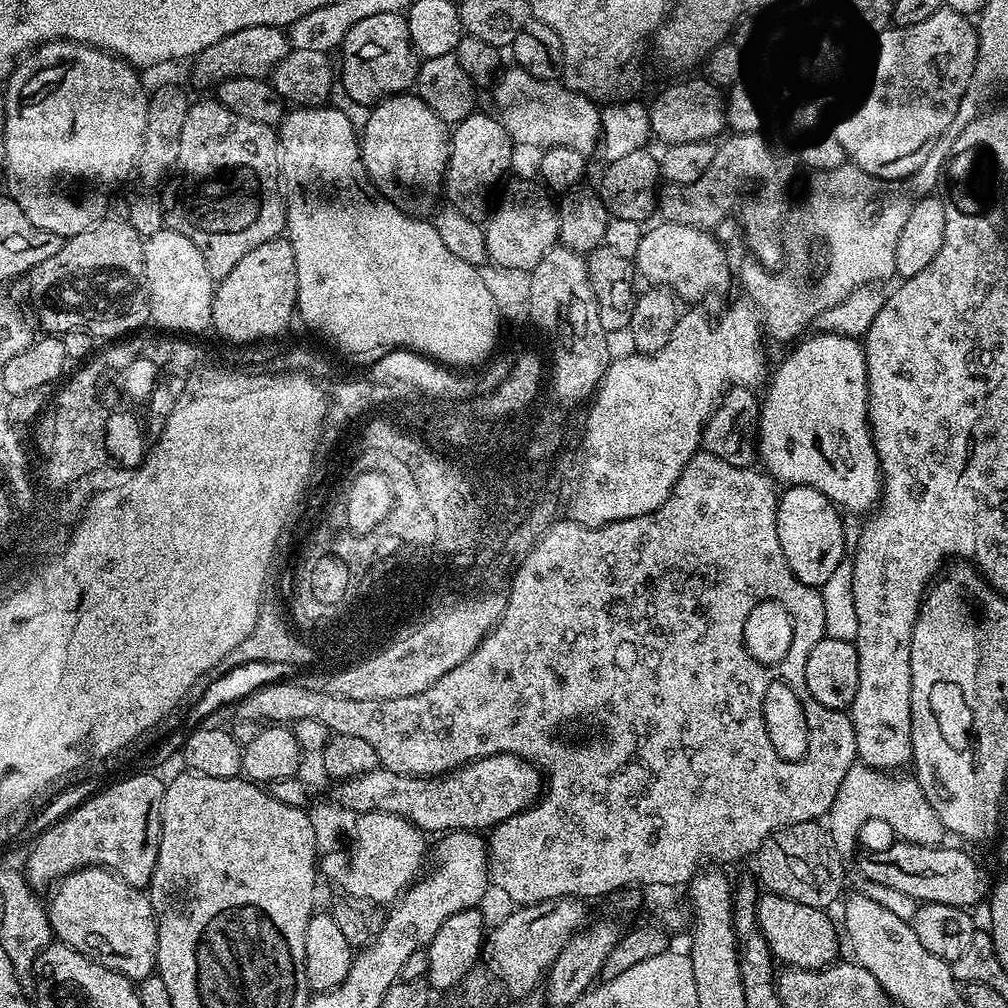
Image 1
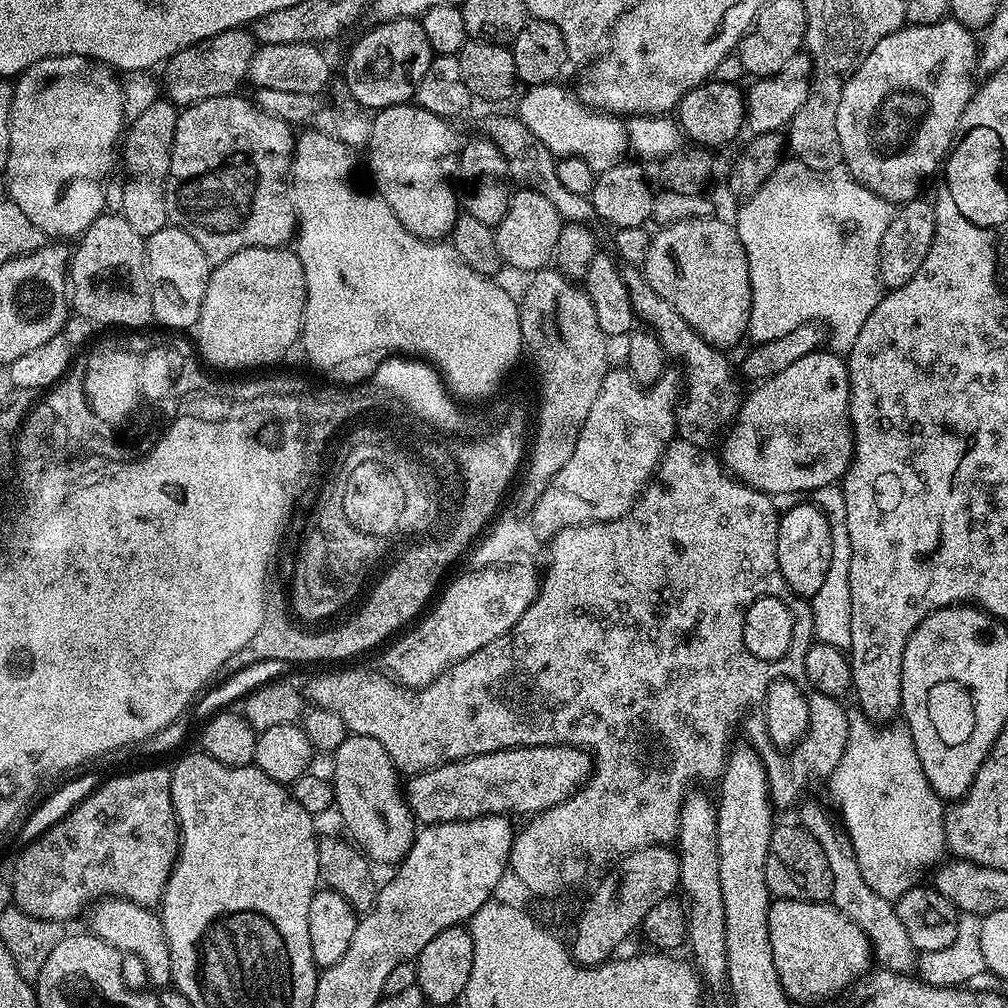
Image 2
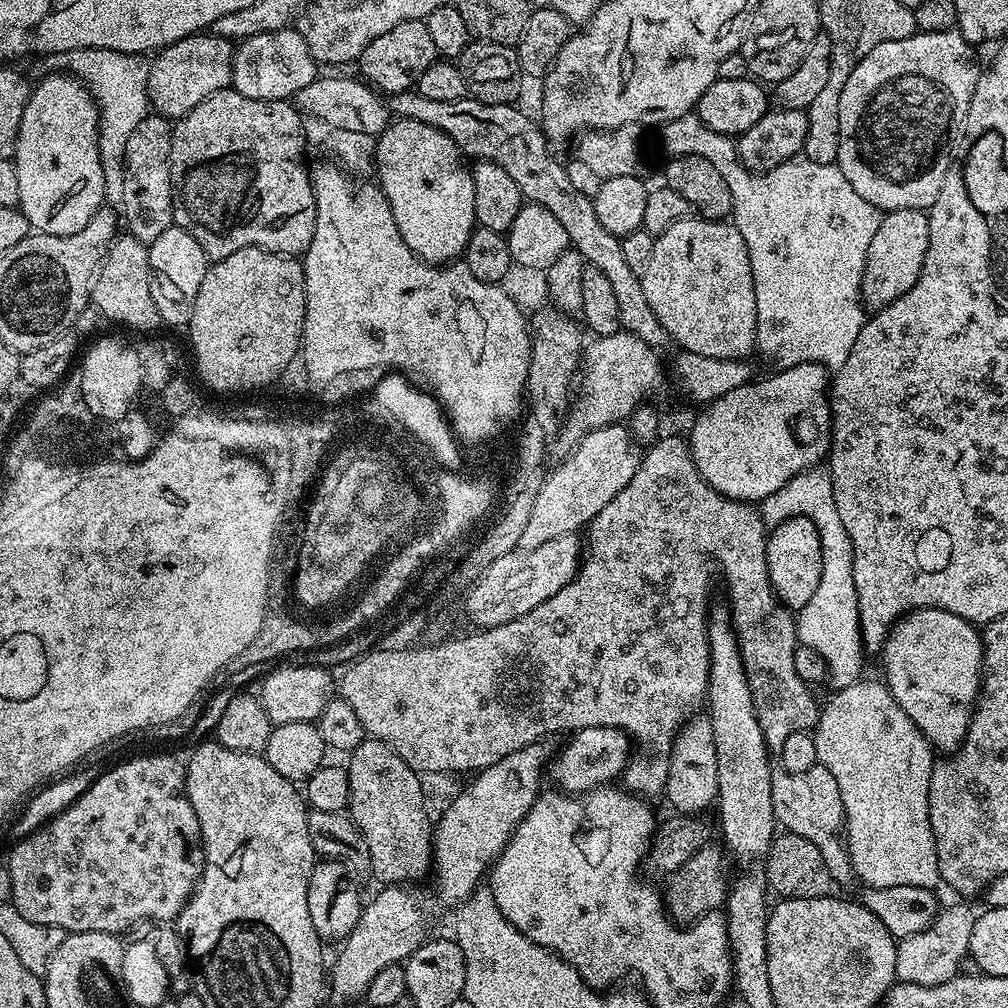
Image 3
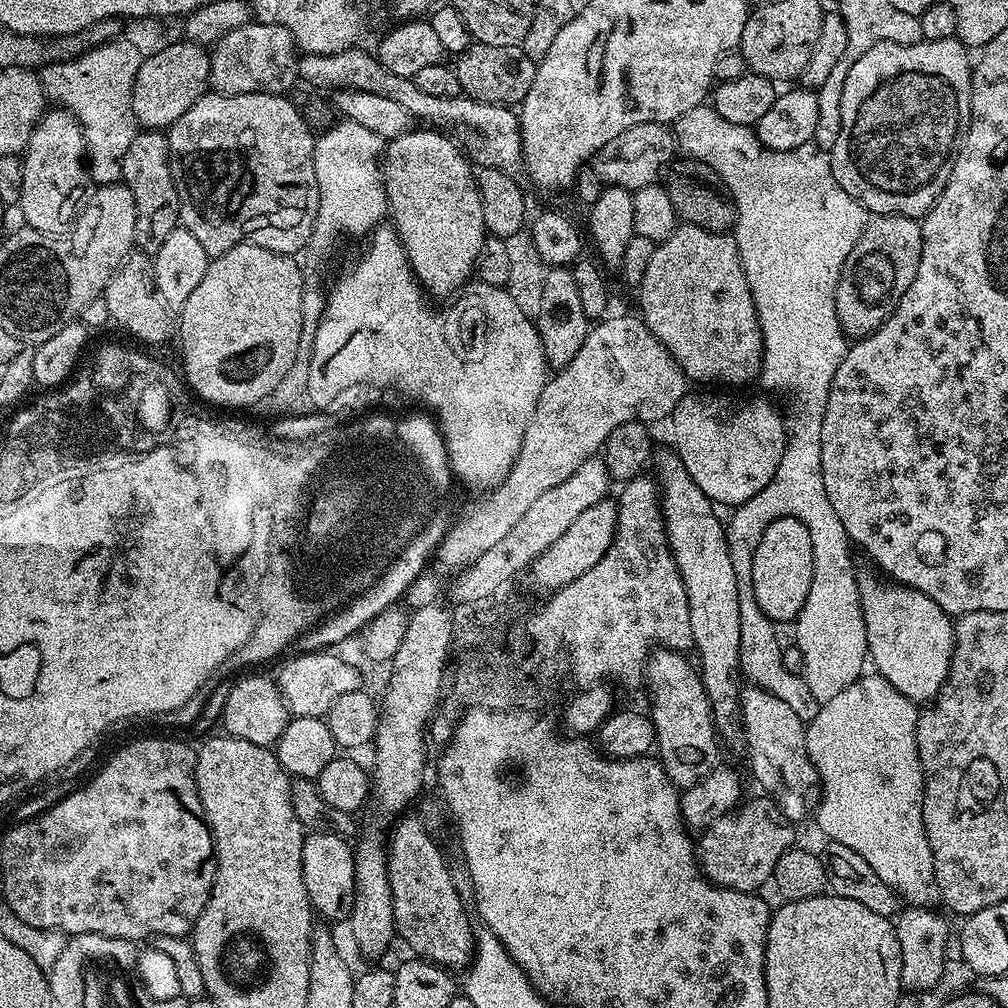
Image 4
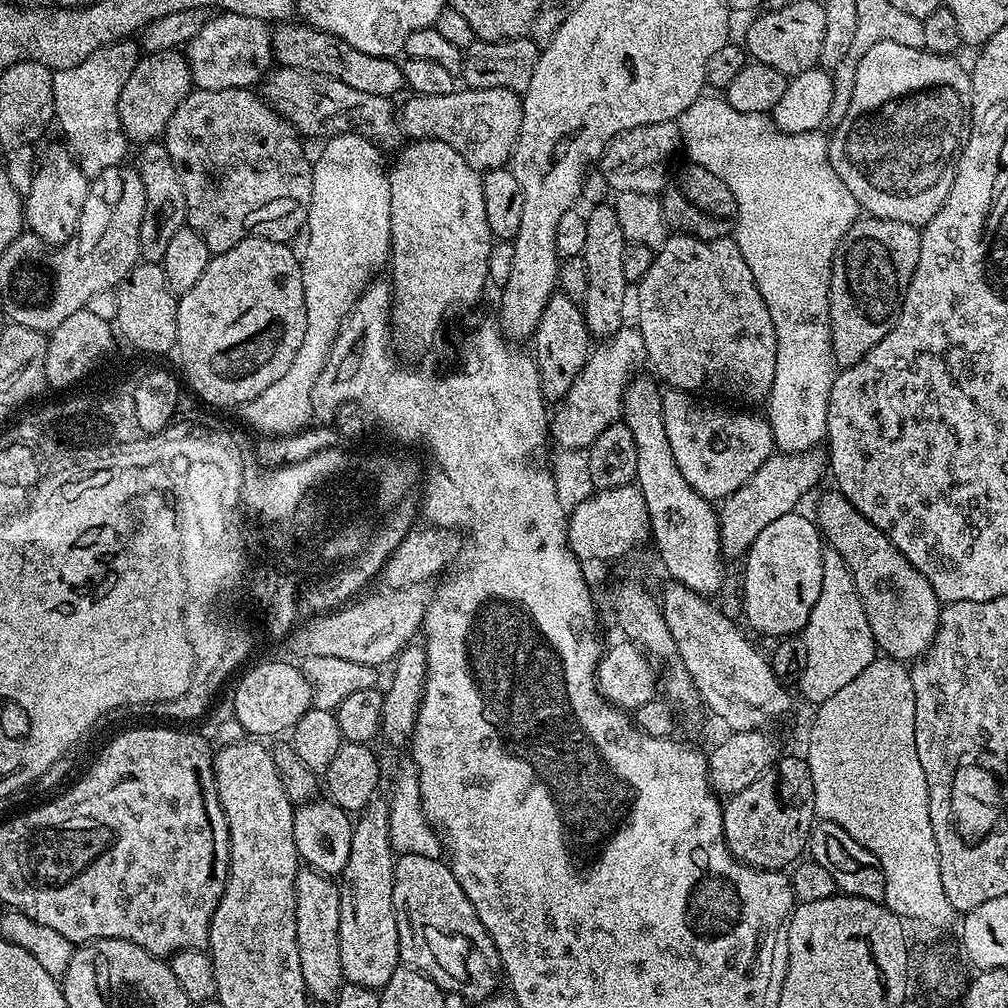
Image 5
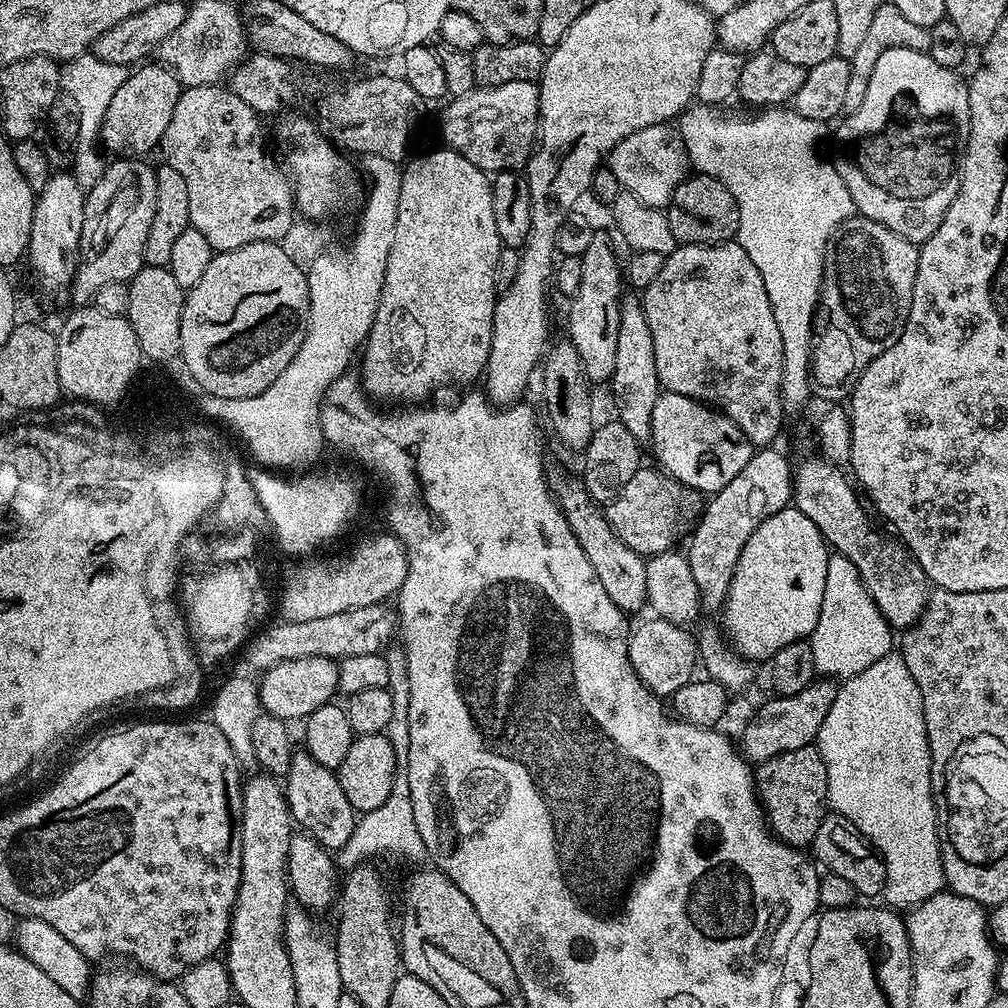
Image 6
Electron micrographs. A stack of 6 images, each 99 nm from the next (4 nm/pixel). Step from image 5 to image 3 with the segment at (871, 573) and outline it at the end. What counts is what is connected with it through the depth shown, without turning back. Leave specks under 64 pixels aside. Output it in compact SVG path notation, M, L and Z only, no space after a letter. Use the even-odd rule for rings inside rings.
M917 608L900 617L888 631L882 649L884 656L883 683L894 694L898 706L910 714L920 733L927 738L933 749L951 754L960 747L968 724L972 720L974 705L980 695L984 667L984 641L977 625L964 620L958 614L950 614L941 608Z

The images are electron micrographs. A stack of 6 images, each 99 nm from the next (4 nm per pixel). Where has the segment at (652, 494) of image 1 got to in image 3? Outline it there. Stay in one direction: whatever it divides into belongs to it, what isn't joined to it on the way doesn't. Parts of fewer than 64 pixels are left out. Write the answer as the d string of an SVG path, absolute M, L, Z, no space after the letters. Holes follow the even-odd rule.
M623 423L602 426L598 430L588 432L577 442L575 448L556 469L549 471L544 478L540 499L536 503L528 528L524 532L524 544L533 548L544 540L560 532L579 533L581 529L592 523L592 519L634 478L634 470L638 470L642 452L634 443L633 436Z

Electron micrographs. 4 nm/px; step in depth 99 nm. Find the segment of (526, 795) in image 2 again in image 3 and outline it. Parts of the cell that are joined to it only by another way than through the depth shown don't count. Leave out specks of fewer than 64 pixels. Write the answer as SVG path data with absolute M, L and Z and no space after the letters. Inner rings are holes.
M590 726L571 733L567 737L568 745L555 753L550 764L550 776L557 789L587 790L607 785L623 773L628 758L634 751L634 745L628 735L620 728L610 726Z

